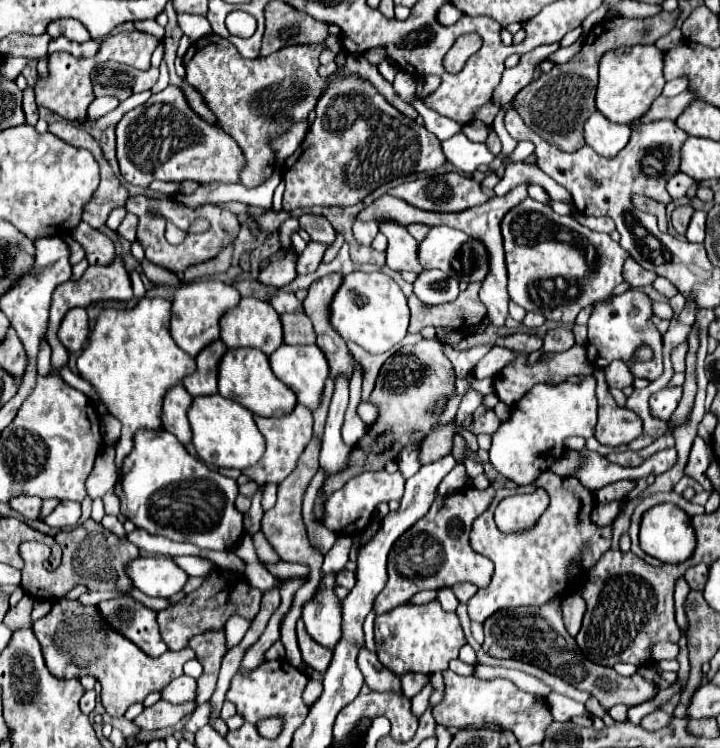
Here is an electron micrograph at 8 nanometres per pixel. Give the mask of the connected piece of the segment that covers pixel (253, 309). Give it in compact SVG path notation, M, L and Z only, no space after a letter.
M243 297L235 309L231 309L227 315L223 315L223 319L221 319L221 341L229 349L253 347L253 349L263 351L265 355L271 355L283 343L283 329L281 329L279 315L267 301L261 301L255 297L253 299Z

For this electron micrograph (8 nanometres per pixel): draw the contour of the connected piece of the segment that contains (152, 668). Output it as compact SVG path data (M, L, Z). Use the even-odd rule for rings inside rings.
M67 599L55 601L49 615L33 623L33 633L41 643L45 663L53 675L63 679L95 675L103 687L103 707L111 717L123 717L131 703L143 701L151 691L163 689L163 685L183 673L185 661L195 657L195 651L189 647L181 651L165 651L161 657L149 657L129 639L111 631L93 605L83 607L77 601Z

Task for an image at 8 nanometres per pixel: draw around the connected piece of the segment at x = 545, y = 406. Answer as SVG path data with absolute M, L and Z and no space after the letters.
M591 375L579 383L539 383L511 407L509 419L495 431L489 461L505 479L511 479L517 485L533 485L539 473L565 455L563 443L567 437L593 437L595 421L597 395L595 379Z

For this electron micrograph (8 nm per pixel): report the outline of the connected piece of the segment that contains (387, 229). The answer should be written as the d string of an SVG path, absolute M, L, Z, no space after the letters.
M381 223L379 225L381 233L389 239L387 247L387 267L393 271L405 269L413 273L421 273L423 267L419 265L419 243L407 233L403 225L397 223Z

